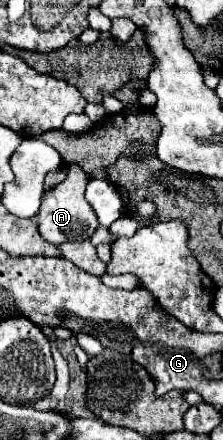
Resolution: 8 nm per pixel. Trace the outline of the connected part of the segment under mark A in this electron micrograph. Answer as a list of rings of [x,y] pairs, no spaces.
[[[72,166],[68,170],[68,178],[42,196],[42,206],[36,216],[36,222],[38,222],[40,234],[44,240],[60,246],[64,242],[88,240],[94,234],[94,230],[98,228],[98,218],[94,214],[92,206],[84,198],[86,184],[88,184],[88,176],[78,166]]]

